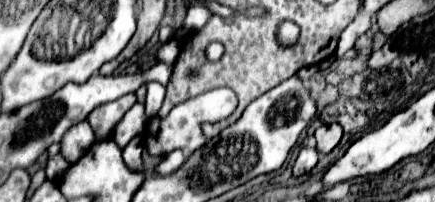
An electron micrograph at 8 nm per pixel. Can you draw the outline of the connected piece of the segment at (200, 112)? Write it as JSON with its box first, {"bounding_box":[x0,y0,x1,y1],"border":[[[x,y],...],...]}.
{"bounding_box":[146,88,238,158],"border":[[[216,88],[206,92],[206,94],[200,94],[200,98],[192,98],[188,102],[182,102],[180,106],[174,106],[170,110],[170,114],[164,116],[164,118],[158,118],[158,116],[150,118],[148,120],[148,132],[146,132],[148,154],[162,158],[176,148],[188,148],[190,152],[194,152],[198,148],[204,148],[208,140],[204,138],[202,124],[220,122],[220,120],[229,117],[237,106],[238,98],[236,98],[233,90],[230,90],[230,88]]]}

